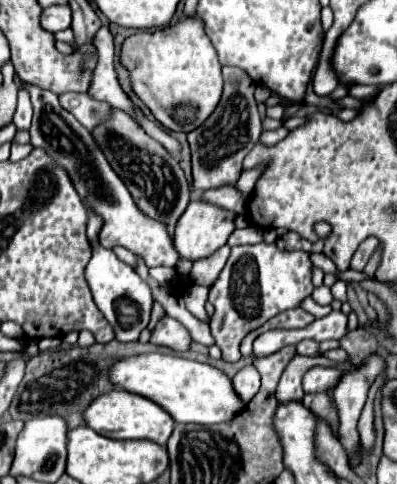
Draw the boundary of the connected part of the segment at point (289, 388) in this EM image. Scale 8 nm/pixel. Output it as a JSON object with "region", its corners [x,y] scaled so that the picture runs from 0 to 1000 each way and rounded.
{"region":[[[743,731],[733,740],[733,748],[723,752],[708,789],[698,798],[698,826],[718,831],[718,826],[758,826],[763,822],[763,802],[758,802],[758,785],[768,777],[768,769],[788,756],[834,758],[846,750],[819,740],[819,736],[758,736]]]}

